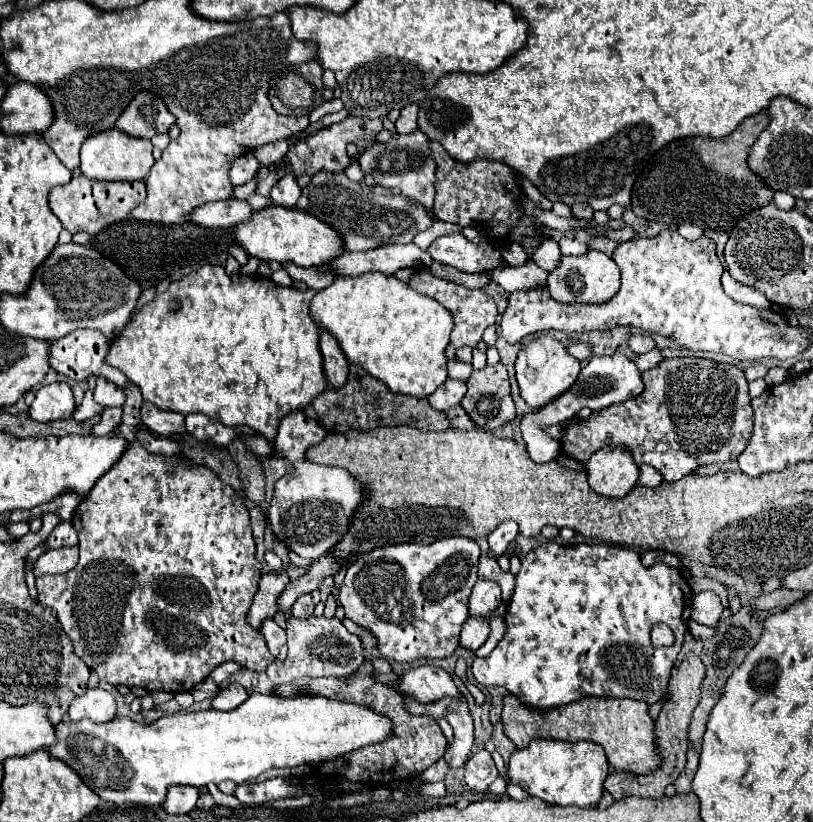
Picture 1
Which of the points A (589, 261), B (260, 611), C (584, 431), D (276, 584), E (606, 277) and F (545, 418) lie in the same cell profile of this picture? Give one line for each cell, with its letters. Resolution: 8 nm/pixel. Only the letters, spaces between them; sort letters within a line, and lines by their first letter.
A E
B D
C
F

